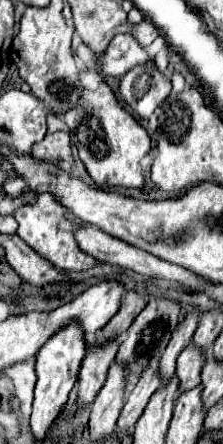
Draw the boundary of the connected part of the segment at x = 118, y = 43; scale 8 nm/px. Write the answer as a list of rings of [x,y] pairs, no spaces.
[[[121,33],[115,35],[113,41],[109,43],[107,51],[97,55],[97,71],[99,75],[111,75],[111,77],[121,77],[125,75],[131,67],[139,65],[139,63],[149,63],[151,57],[143,51],[143,47],[137,43],[137,39],[133,39],[133,35],[129,33]]]

